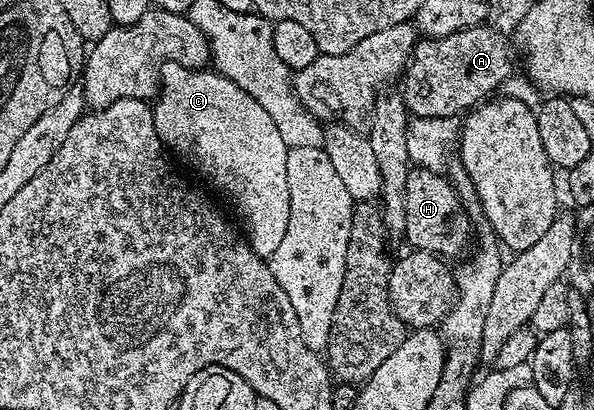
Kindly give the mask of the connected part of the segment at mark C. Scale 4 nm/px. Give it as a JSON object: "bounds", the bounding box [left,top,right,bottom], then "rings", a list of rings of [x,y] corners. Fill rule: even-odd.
{"bounds":[152,60,290,258],"rings":[[[173,60],[160,68],[152,117],[160,139],[173,153],[189,156],[212,175],[214,187],[228,192],[244,215],[248,243],[258,255],[271,258],[282,243],[286,226],[290,226],[290,186],[286,182],[289,148],[282,142],[274,118],[230,77],[215,70],[183,68]]]}

